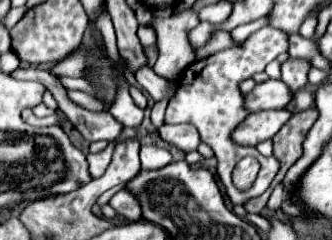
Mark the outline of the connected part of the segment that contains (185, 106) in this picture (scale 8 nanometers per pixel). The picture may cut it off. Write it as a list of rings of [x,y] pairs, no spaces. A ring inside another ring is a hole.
[[[264,27],[243,41],[238,49],[226,49],[212,57],[194,61],[182,73],[182,77],[178,81],[178,91],[170,99],[168,109],[166,109],[166,123],[192,123],[198,129],[200,139],[212,147],[214,155],[218,159],[219,180],[224,183],[224,189],[234,205],[244,203],[250,197],[262,195],[278,173],[278,161],[274,157],[264,157],[258,153],[256,147],[242,147],[242,145],[234,143],[234,139],[232,139],[234,127],[238,127],[238,123],[242,123],[248,117],[248,111],[244,109],[244,93],[240,91],[238,85],[240,85],[240,81],[250,79],[254,73],[264,71],[264,67],[284,51],[288,51],[286,35],[274,27]],[[246,155],[252,155],[260,161],[260,173],[250,189],[240,191],[232,183],[232,171],[234,171],[236,163]]]

